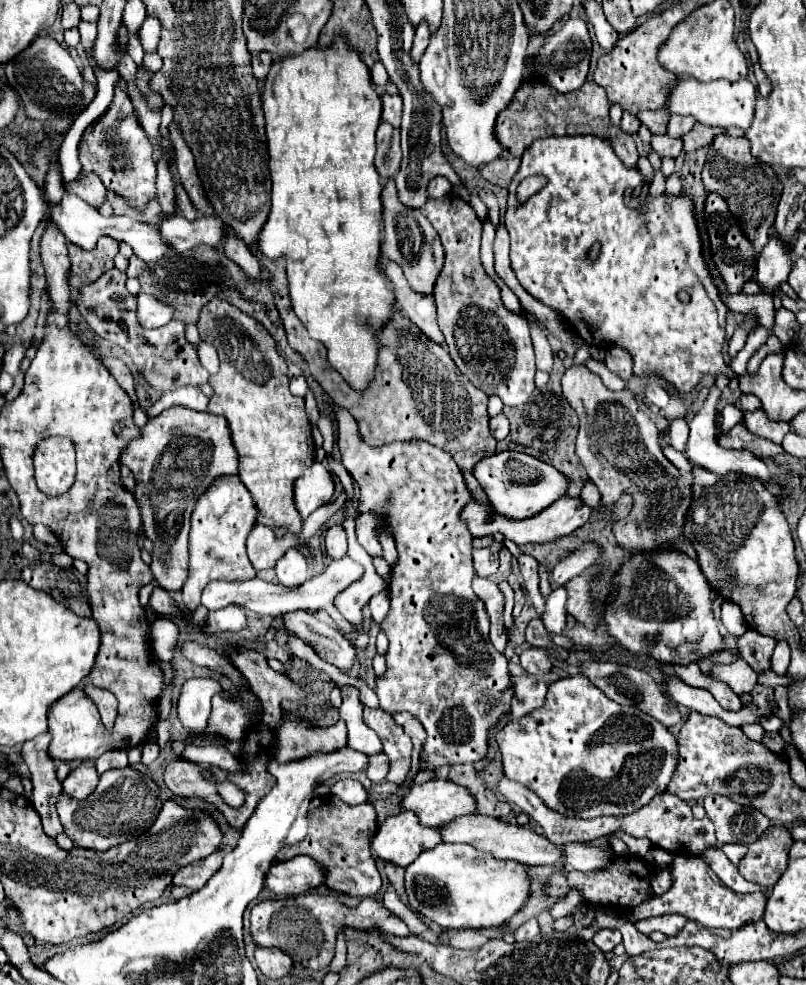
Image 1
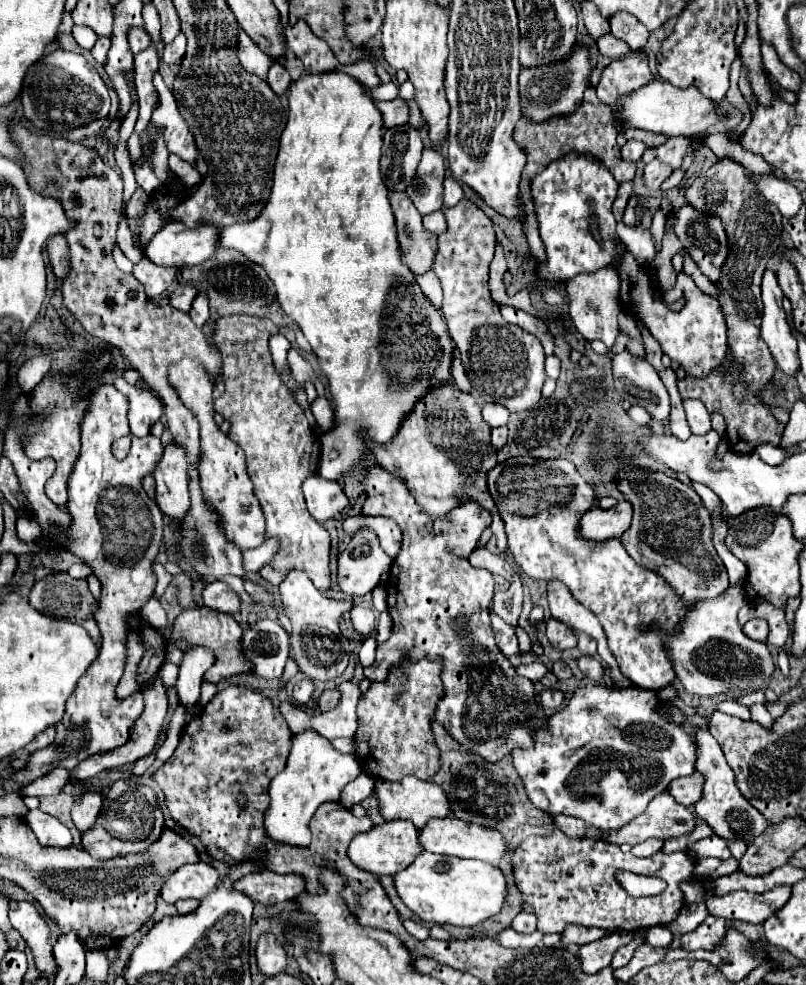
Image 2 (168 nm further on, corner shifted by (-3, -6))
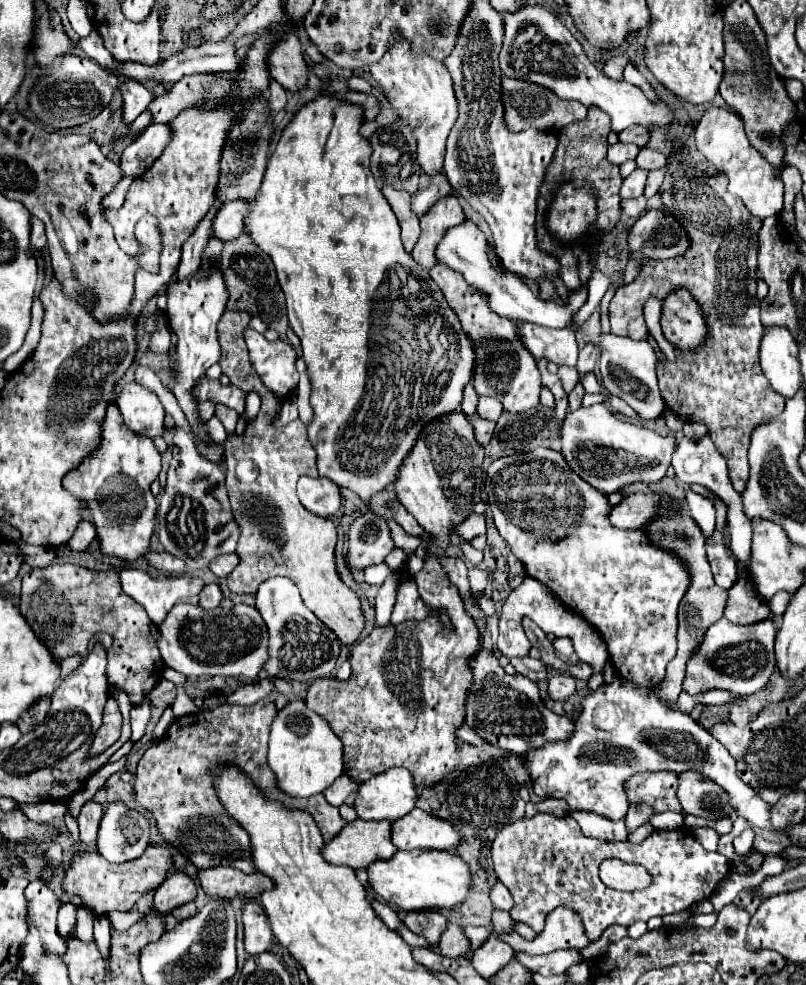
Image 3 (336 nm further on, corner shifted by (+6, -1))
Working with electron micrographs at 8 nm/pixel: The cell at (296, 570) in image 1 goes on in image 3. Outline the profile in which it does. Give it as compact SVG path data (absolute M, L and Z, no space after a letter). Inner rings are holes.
M272 577L264 581L256 593L256 609L264 617L270 633L270 661L266 675L284 677L292 681L314 681L328 677L340 655L340 641L302 601L296 583L288 577Z

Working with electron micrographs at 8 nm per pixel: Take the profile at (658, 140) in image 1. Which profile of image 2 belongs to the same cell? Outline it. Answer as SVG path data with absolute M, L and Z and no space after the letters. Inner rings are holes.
M653 160L653 162L649 162L649 164L645 166L643 186L645 186L647 190L653 190L653 192L655 192L655 190L659 190L661 184L671 176L671 172L673 172L671 166L665 166L663 162Z

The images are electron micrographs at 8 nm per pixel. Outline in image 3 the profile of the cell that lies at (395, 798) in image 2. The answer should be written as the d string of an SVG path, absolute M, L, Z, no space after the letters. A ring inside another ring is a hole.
M388 769L364 781L358 789L354 809L360 819L396 821L416 807L418 793L408 769Z

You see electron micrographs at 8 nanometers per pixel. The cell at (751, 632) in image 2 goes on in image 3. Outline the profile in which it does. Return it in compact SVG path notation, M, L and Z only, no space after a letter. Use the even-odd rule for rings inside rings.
M740 577L728 591L730 599L724 609L724 617L736 625L754 625L770 617L768 603L754 591L746 577Z

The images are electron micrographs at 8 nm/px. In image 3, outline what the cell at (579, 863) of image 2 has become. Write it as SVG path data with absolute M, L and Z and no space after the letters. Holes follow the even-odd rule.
M542 813L504 825L492 843L492 861L498 879L514 897L516 905L510 911L514 921L526 923L540 933L546 915L554 907L564 905L582 917L590 941L598 939L608 925L634 925L636 921L690 909L694 903L708 899L730 871L730 861L716 851L706 851L686 827L654 831L640 845L628 841L608 843L582 835L570 815L552 817ZM610 857L626 863L646 863L654 879L652 885L632 893L618 893L606 887L598 877L598 865Z

